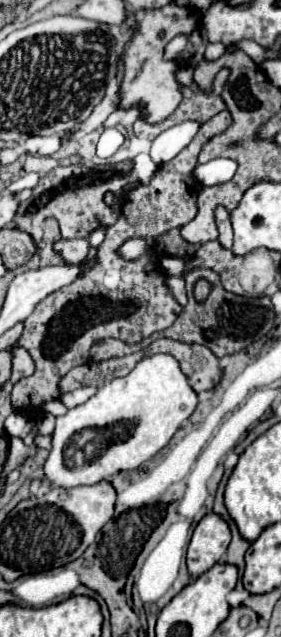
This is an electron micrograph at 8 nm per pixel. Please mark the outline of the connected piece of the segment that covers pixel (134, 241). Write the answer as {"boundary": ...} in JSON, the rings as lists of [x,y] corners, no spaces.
{"boundary":[[[131,238],[131,240],[127,240],[127,242],[119,248],[119,252],[121,252],[123,258],[135,260],[135,258],[147,254],[147,242],[145,242],[143,238]]]}

